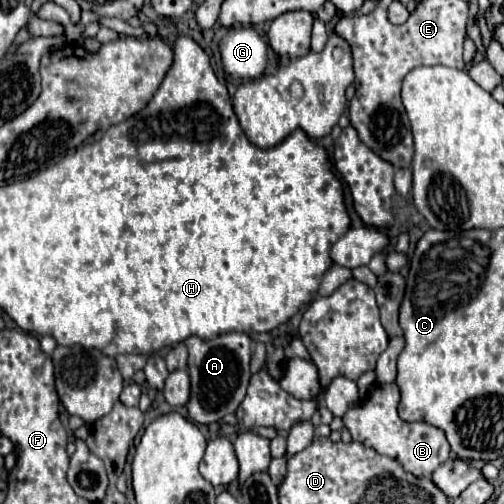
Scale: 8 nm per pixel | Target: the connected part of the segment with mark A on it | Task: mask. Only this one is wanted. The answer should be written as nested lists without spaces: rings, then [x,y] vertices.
[[[223,333],[213,339],[201,339],[193,335],[185,339],[185,345],[189,349],[187,367],[191,377],[191,397],[187,401],[189,419],[203,425],[219,423],[225,415],[237,411],[249,387],[251,339],[245,333]]]

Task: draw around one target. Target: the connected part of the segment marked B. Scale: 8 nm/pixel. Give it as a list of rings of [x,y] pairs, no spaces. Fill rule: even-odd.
[[[395,383],[389,385],[377,385],[371,395],[357,405],[353,405],[343,415],[343,425],[349,429],[353,441],[359,441],[371,449],[375,449],[381,455],[389,455],[391,459],[399,461],[399,465],[415,475],[415,477],[431,477],[431,473],[443,465],[449,455],[449,443],[445,441],[445,435],[441,429],[433,429],[433,425],[421,423],[405,423],[397,415],[397,403],[399,403],[399,389]]]

